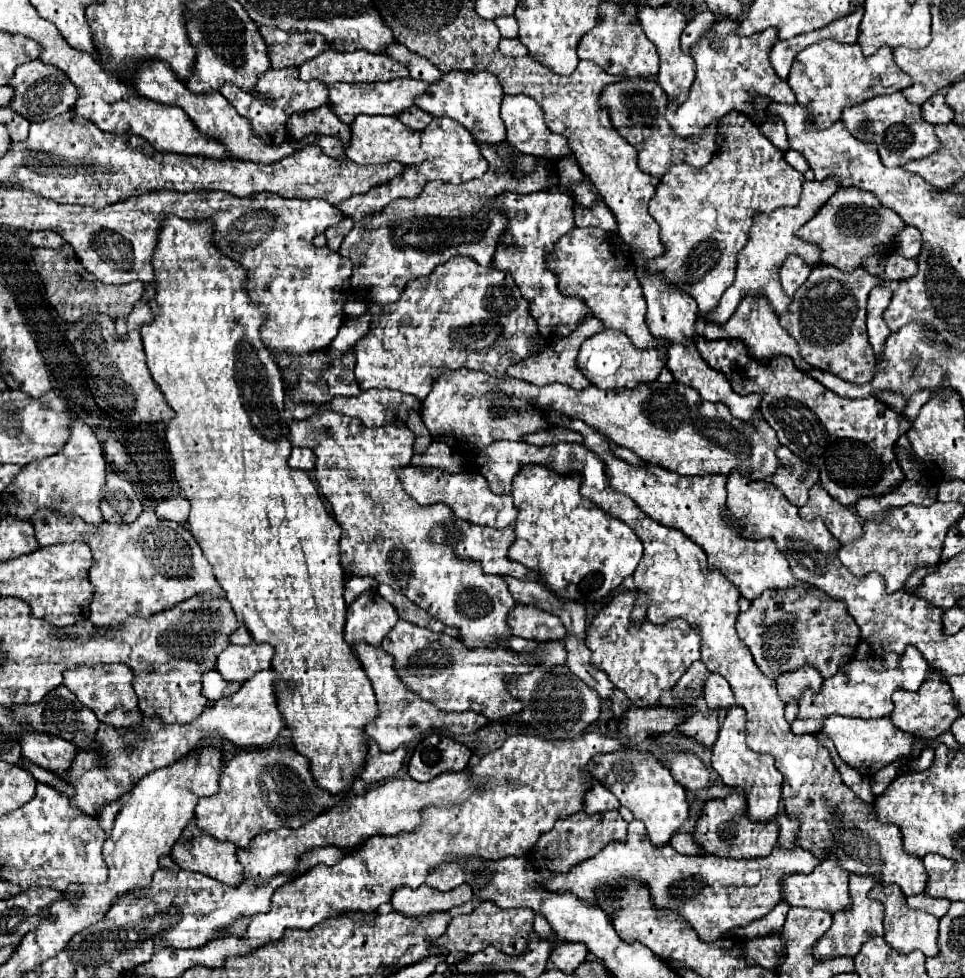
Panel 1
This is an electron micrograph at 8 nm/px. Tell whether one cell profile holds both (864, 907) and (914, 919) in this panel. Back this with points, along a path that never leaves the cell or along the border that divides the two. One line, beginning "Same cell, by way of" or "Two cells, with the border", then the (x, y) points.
Two cells, with the border (876, 882), (874, 888), (870, 890), (869, 897), (879, 900), (883, 904), (883, 909), (885, 909), (885, 915), (883, 915), (884, 937)

